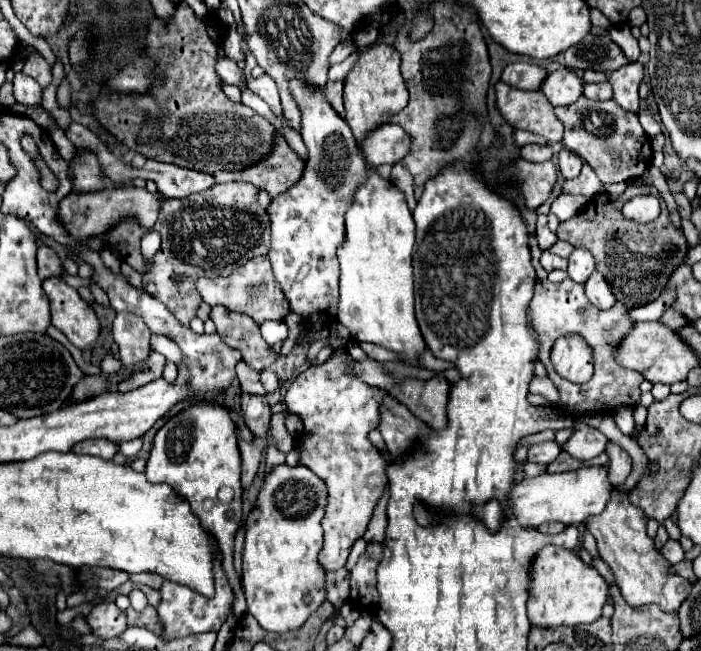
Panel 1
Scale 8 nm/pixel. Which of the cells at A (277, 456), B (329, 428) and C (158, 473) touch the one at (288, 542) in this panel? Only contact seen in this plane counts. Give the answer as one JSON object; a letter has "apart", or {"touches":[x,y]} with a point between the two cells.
{"A":{"touches":[275,465]},"B":{"touches":[324,511]},"C":{"touches":[243,594]}}

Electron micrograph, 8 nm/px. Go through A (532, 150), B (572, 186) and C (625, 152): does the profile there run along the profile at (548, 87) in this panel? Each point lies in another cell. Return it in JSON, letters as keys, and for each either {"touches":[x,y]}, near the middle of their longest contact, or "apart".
{"A":"apart","B":"apart","C":{"touches":[569,103]}}

